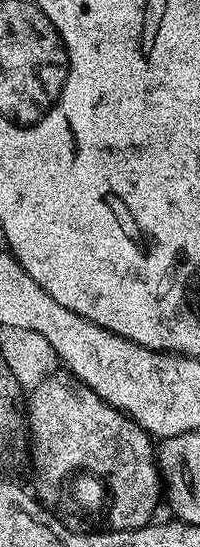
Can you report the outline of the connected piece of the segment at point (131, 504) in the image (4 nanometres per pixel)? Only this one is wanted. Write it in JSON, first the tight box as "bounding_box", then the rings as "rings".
{"bounding_box":[27,373,163,531],"rings":[[[54,373],[31,391],[29,415],[27,411],[27,435],[33,438],[33,459],[50,467],[56,473],[63,469],[83,466],[87,472],[98,471],[103,481],[108,480],[113,488],[113,510],[107,519],[108,526],[115,531],[138,531],[154,522],[157,502],[163,499],[161,473],[157,470],[155,443],[149,434],[129,416],[103,401],[92,391],[74,381],[68,374]]]}

